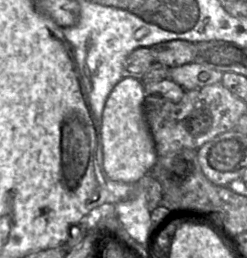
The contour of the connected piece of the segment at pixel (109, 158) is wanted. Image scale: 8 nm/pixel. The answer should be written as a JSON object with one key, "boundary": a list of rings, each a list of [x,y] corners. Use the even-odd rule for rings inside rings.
{"boundary":[[[123,77],[109,93],[101,116],[103,169],[117,182],[133,184],[149,173],[157,161],[154,140],[144,115],[144,85],[141,80]]]}

